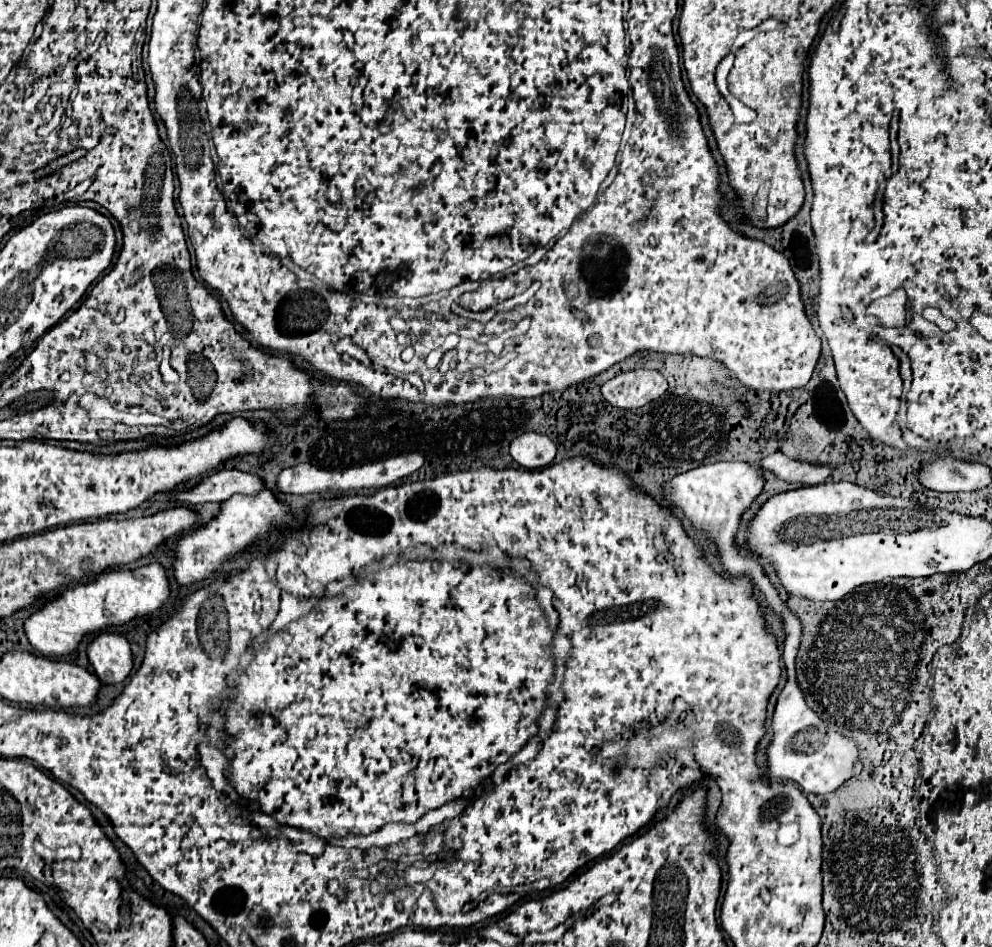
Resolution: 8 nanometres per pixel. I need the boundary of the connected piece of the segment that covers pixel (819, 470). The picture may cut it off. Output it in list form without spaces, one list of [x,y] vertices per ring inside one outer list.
[[[780,451],[764,457],[760,467],[766,471],[772,471],[782,481],[800,483],[800,485],[818,485],[818,483],[826,481],[834,469],[832,465],[824,465],[824,463],[796,461],[796,459],[786,457]]]

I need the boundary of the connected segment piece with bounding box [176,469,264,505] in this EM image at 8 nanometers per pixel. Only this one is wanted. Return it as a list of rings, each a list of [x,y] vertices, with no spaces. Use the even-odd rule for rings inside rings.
[[[222,469],[204,477],[196,487],[178,493],[176,503],[182,503],[182,505],[196,505],[206,501],[222,503],[230,499],[230,495],[236,495],[236,493],[254,495],[260,489],[264,489],[264,483],[256,475]]]

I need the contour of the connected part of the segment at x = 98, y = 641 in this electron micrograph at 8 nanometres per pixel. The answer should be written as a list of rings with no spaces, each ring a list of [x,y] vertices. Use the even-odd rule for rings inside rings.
[[[100,633],[88,643],[86,653],[102,683],[122,683],[132,671],[130,643],[118,633]]]

